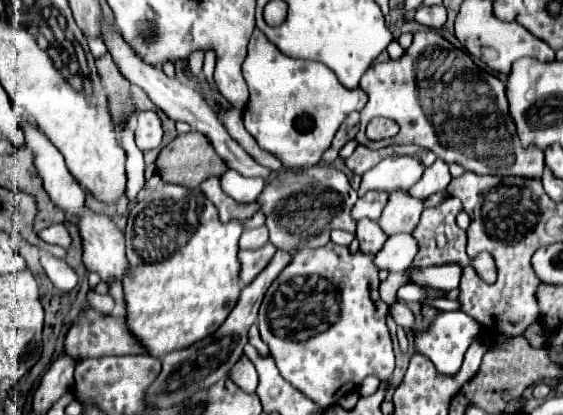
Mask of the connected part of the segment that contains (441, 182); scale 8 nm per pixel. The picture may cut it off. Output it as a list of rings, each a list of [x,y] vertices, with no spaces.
[[[436,159],[436,163],[432,167],[428,167],[420,179],[420,183],[416,183],[410,191],[420,197],[420,199],[426,199],[428,195],[432,193],[438,193],[438,191],[446,191],[450,183],[450,173],[448,173],[448,163],[444,163],[442,159]]]

